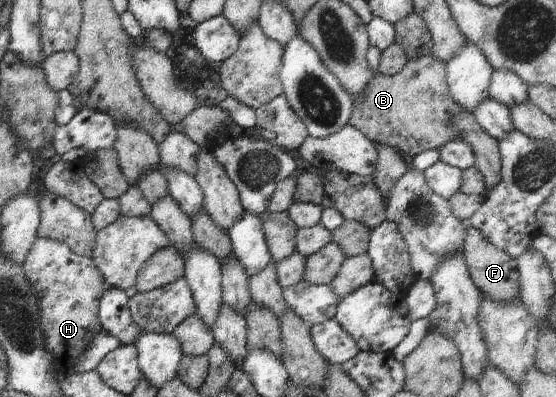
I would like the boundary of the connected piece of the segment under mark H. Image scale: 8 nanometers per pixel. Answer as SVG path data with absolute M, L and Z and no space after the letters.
M36 236L22 268L34 288L34 296L38 298L38 320L44 334L46 352L52 354L53 374L58 381L62 381L75 372L74 364L94 340L94 334L103 330L96 308L98 298L104 292L105 280L91 258L72 252L64 242L40 236Z

